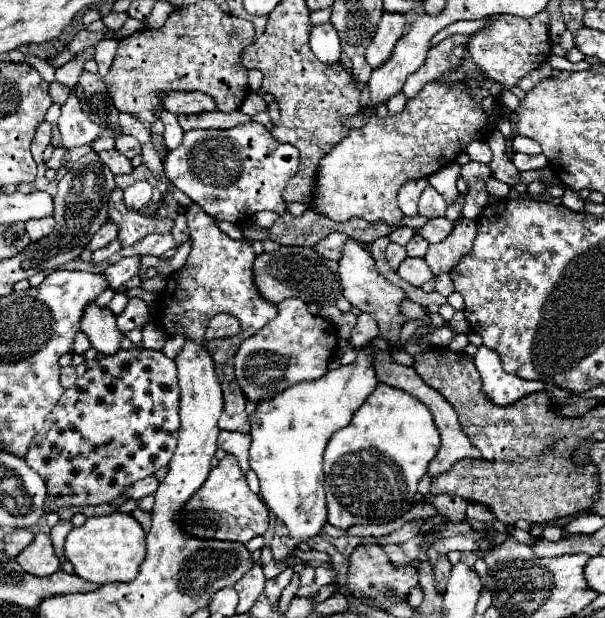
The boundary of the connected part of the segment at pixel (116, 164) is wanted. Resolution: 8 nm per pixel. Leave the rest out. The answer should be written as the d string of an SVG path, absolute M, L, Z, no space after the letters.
M109 150L109 152L99 152L99 158L103 160L103 164L113 172L113 174L129 174L133 170L131 162L127 156L123 156L117 150Z

